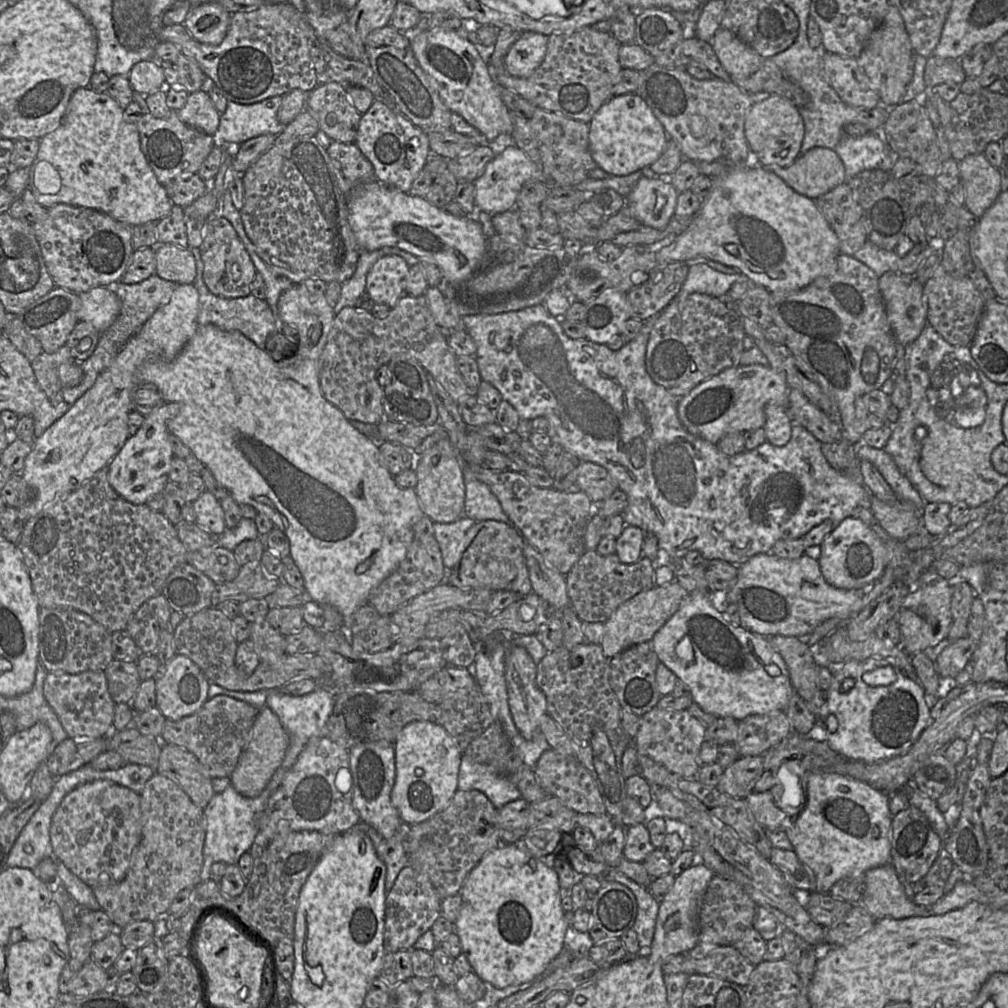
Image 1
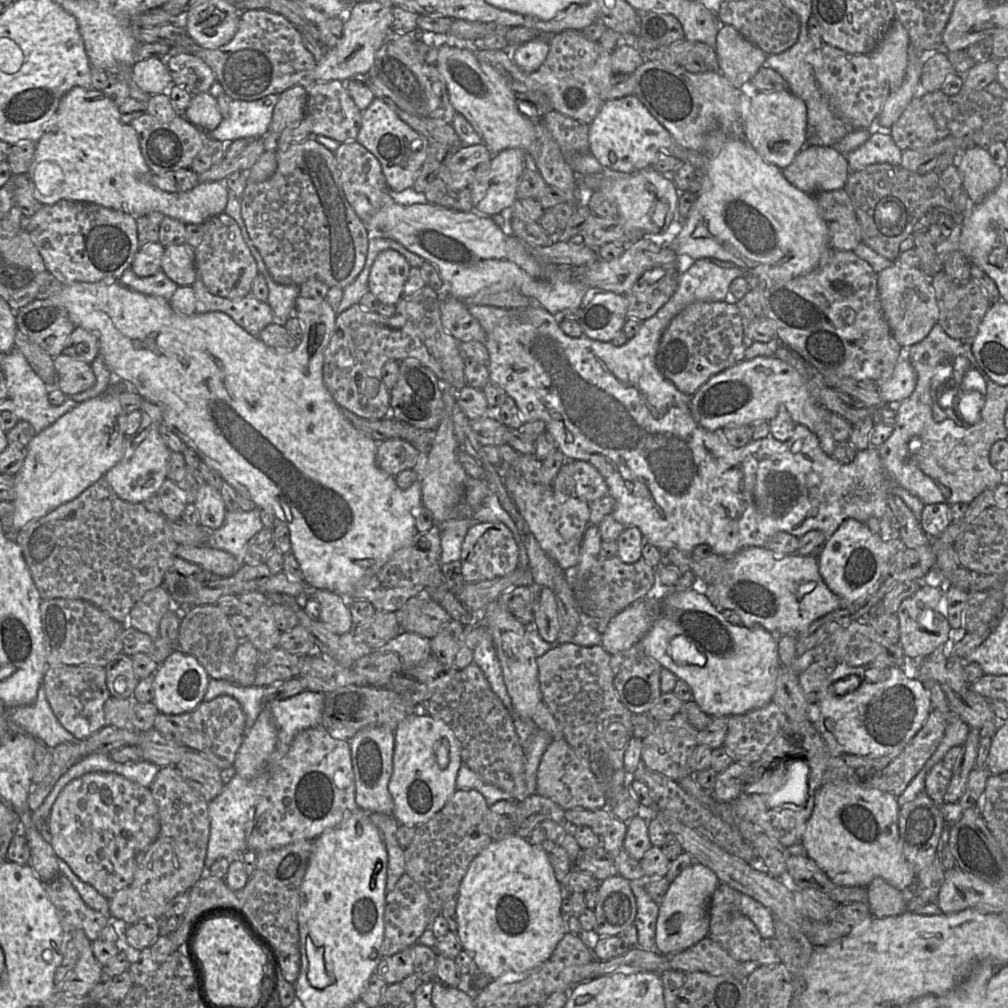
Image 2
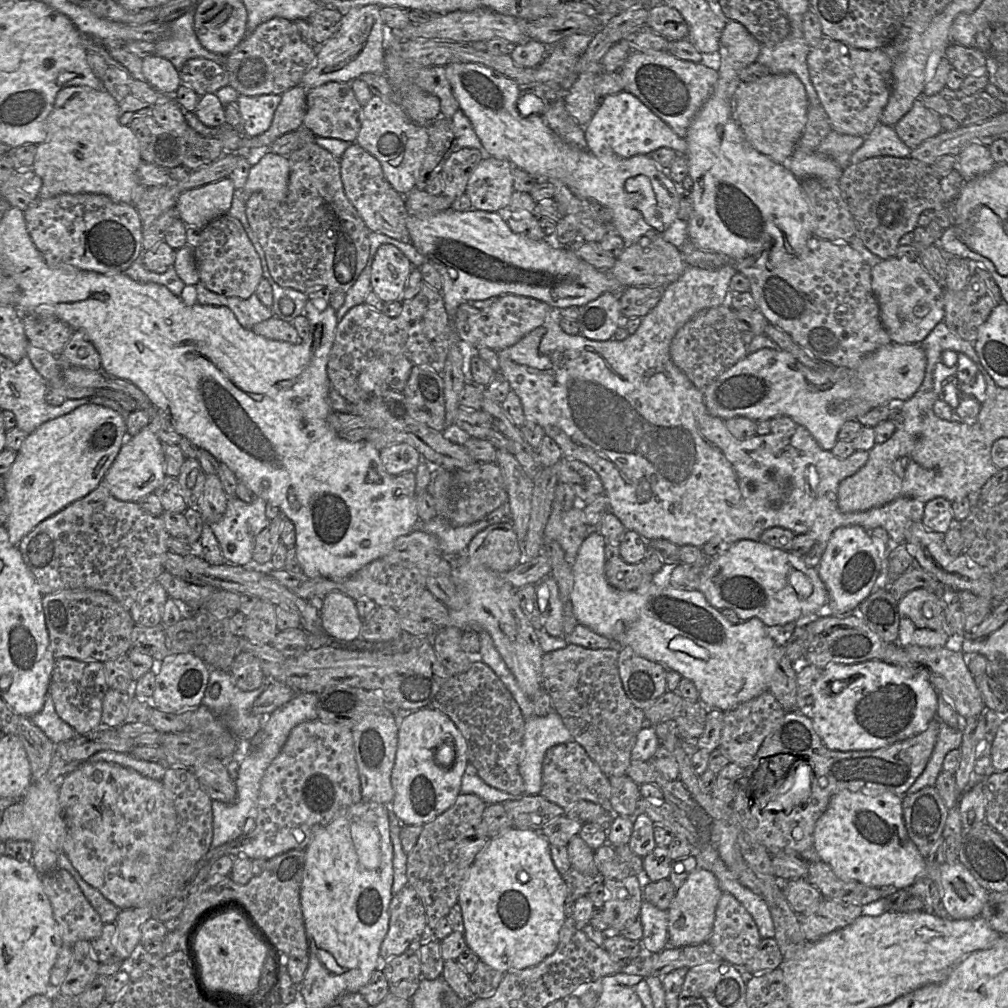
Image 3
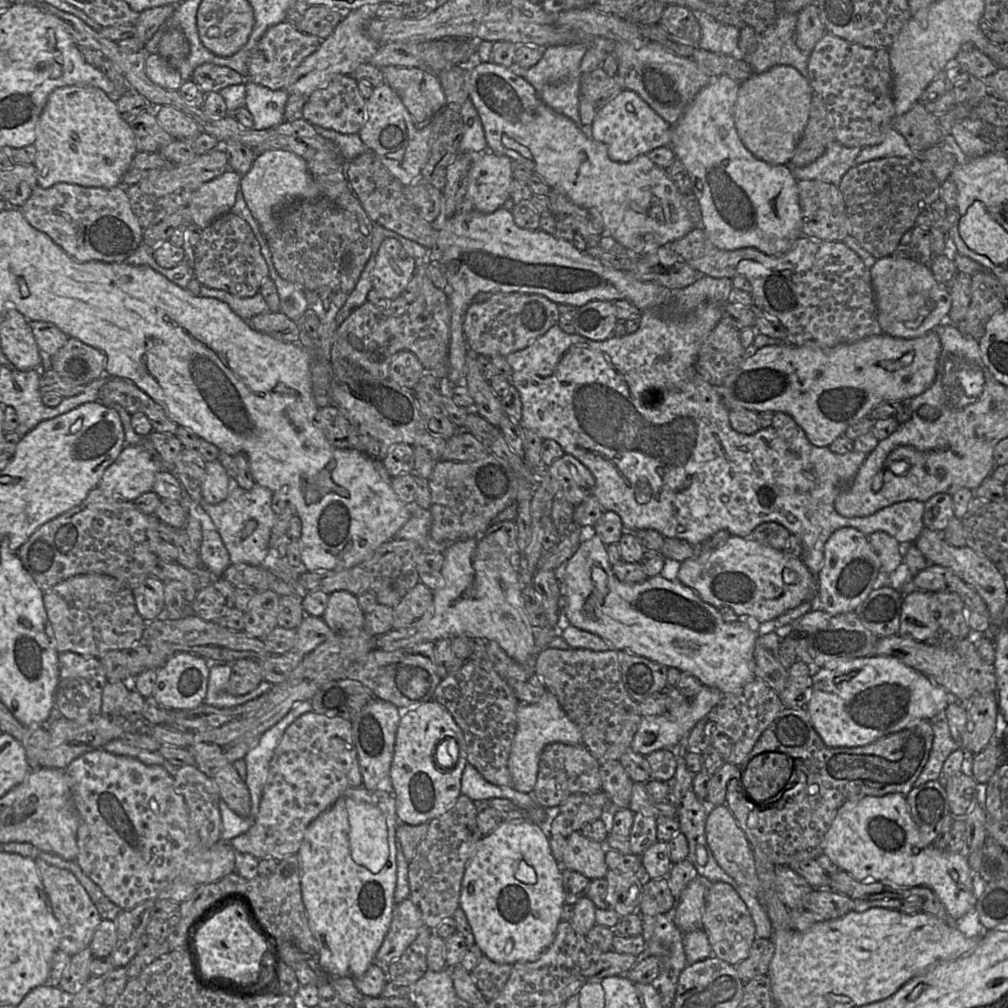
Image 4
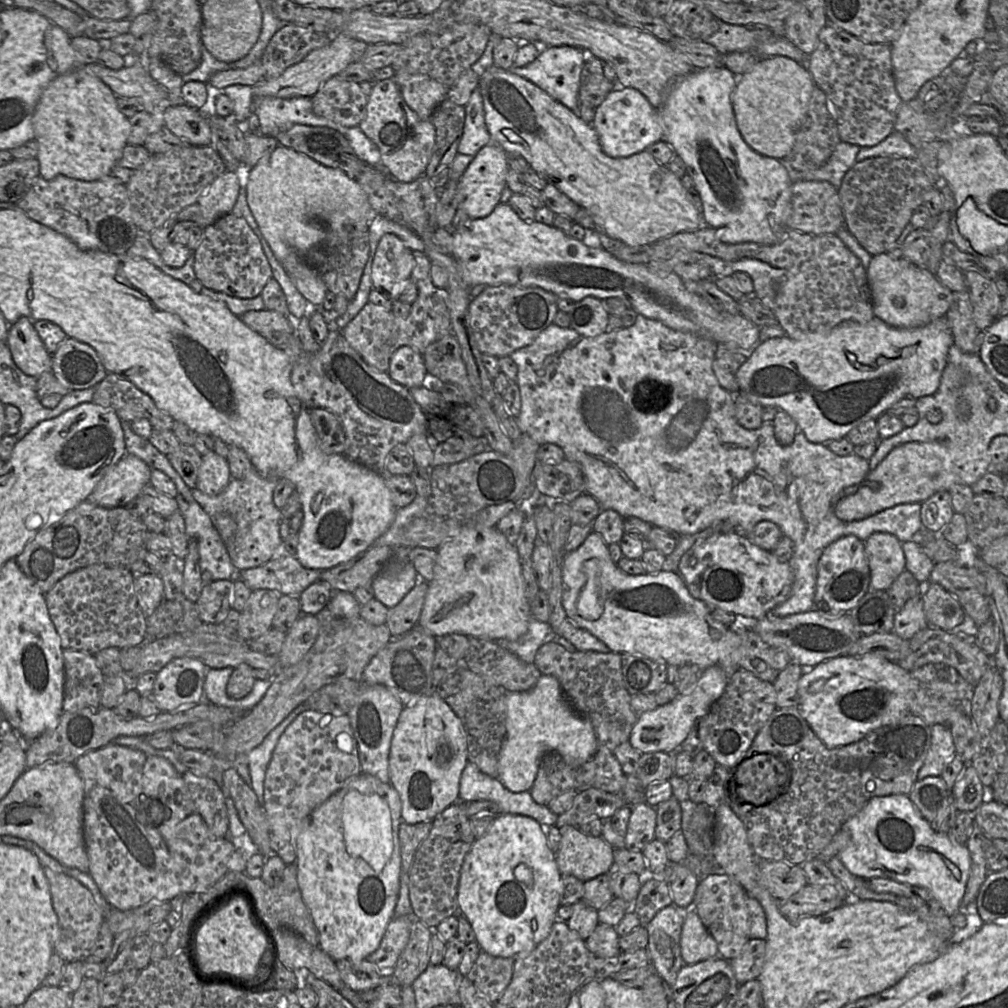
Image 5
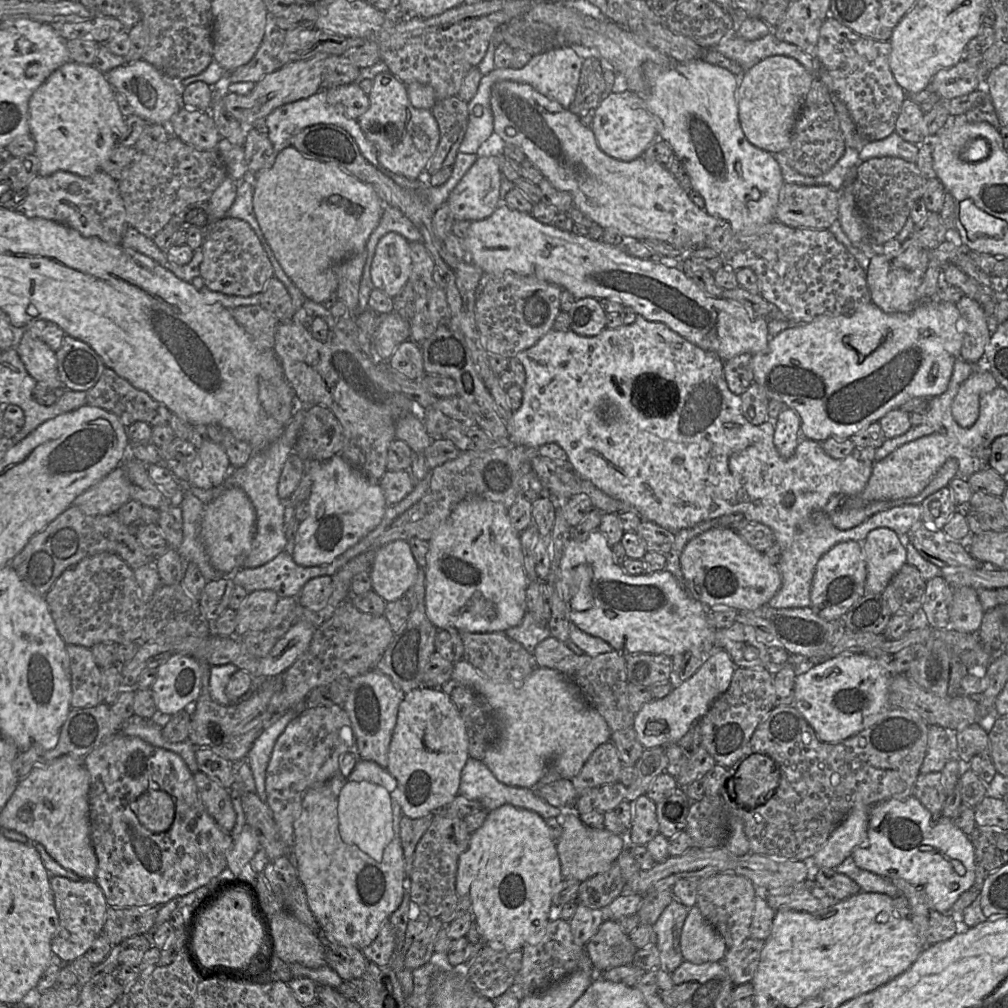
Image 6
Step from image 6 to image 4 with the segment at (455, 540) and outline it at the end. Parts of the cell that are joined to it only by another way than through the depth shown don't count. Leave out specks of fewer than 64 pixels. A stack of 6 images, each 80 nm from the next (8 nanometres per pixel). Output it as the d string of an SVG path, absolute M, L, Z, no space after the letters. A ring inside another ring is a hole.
M482 536L453 542L443 554L442 587L433 591L433 607L413 627L392 629L375 636L375 649L391 652L422 642L464 635L495 641L514 661L527 664L536 655L536 644L515 562Z

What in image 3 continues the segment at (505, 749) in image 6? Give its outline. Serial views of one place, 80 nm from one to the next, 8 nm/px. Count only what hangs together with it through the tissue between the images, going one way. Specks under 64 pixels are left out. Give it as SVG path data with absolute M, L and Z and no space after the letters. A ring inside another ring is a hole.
M556 711L525 720L519 772L526 795L538 795L542 786L542 763L546 751L557 744L573 741Z

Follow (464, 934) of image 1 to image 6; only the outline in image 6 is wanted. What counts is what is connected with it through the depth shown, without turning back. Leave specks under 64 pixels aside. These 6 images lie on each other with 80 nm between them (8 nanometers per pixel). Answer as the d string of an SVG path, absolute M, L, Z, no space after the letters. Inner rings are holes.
M503 804L488 812L481 827L471 833L469 845L459 857L455 881L458 907L471 912L472 921L479 927L485 945L495 950L522 949L530 937L548 924L552 898L562 879L556 841L546 820L534 811Z

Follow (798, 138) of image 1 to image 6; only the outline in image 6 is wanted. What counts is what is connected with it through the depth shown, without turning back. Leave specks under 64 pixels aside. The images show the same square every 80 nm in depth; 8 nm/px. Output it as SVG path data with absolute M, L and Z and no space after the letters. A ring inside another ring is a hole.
M783 55L768 57L744 71L739 78L737 102L741 128L748 141L771 154L784 152L814 80L802 64Z

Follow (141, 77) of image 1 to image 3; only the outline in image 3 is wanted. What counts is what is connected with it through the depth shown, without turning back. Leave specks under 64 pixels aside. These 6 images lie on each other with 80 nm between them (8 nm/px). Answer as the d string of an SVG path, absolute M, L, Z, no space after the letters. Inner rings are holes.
M157 55L143 59L142 73L152 87L165 94L173 95L182 84L174 65Z

